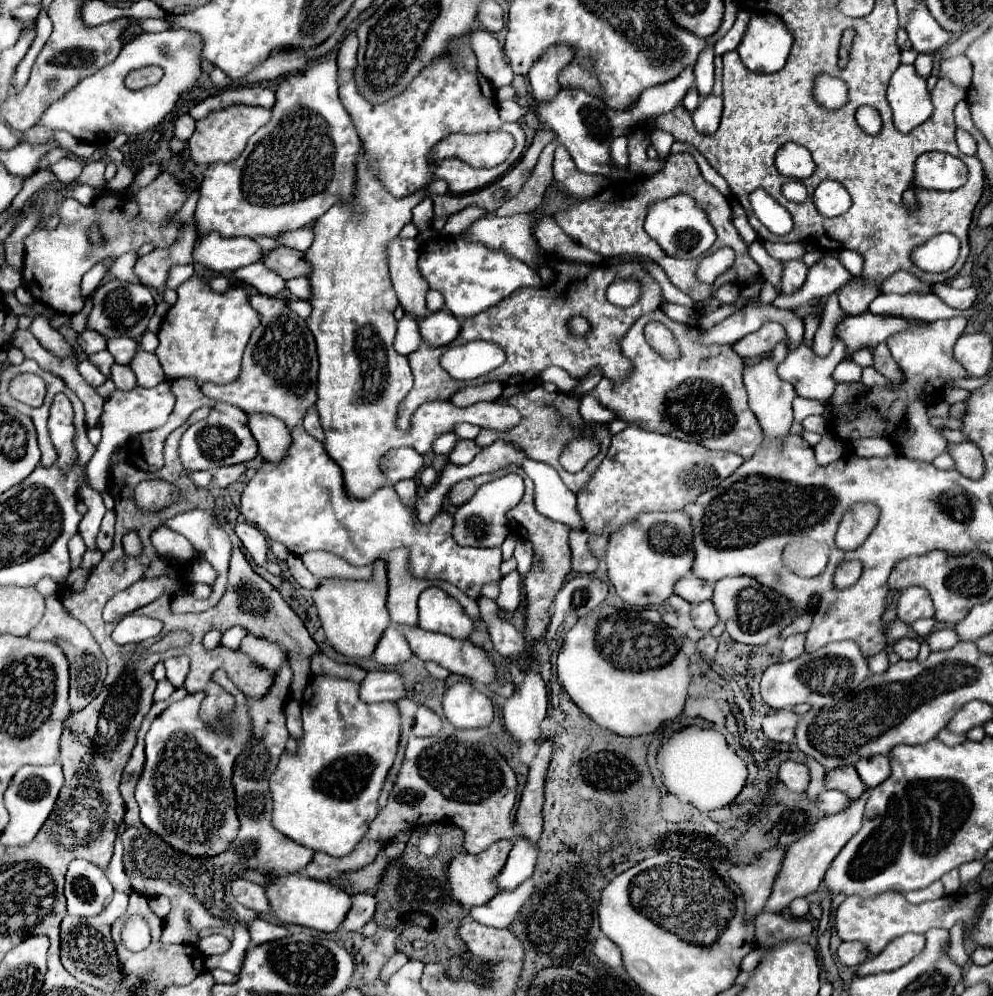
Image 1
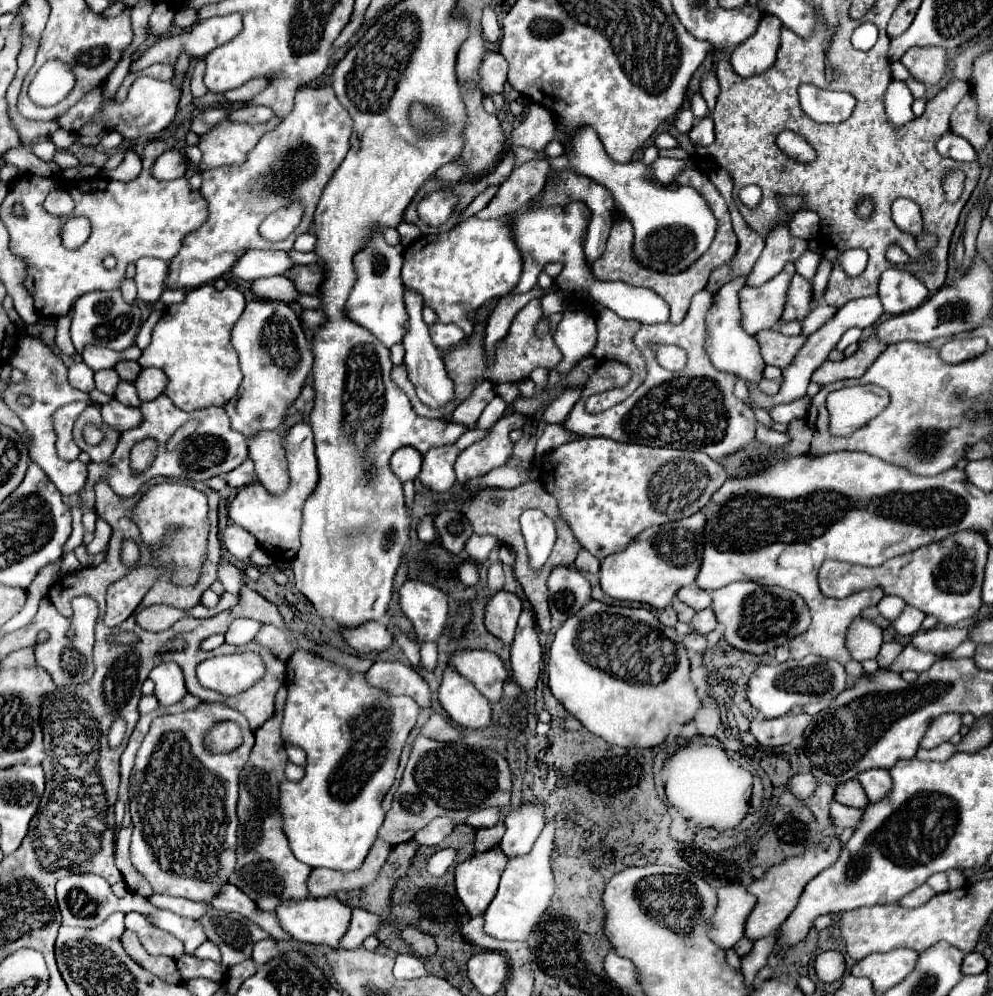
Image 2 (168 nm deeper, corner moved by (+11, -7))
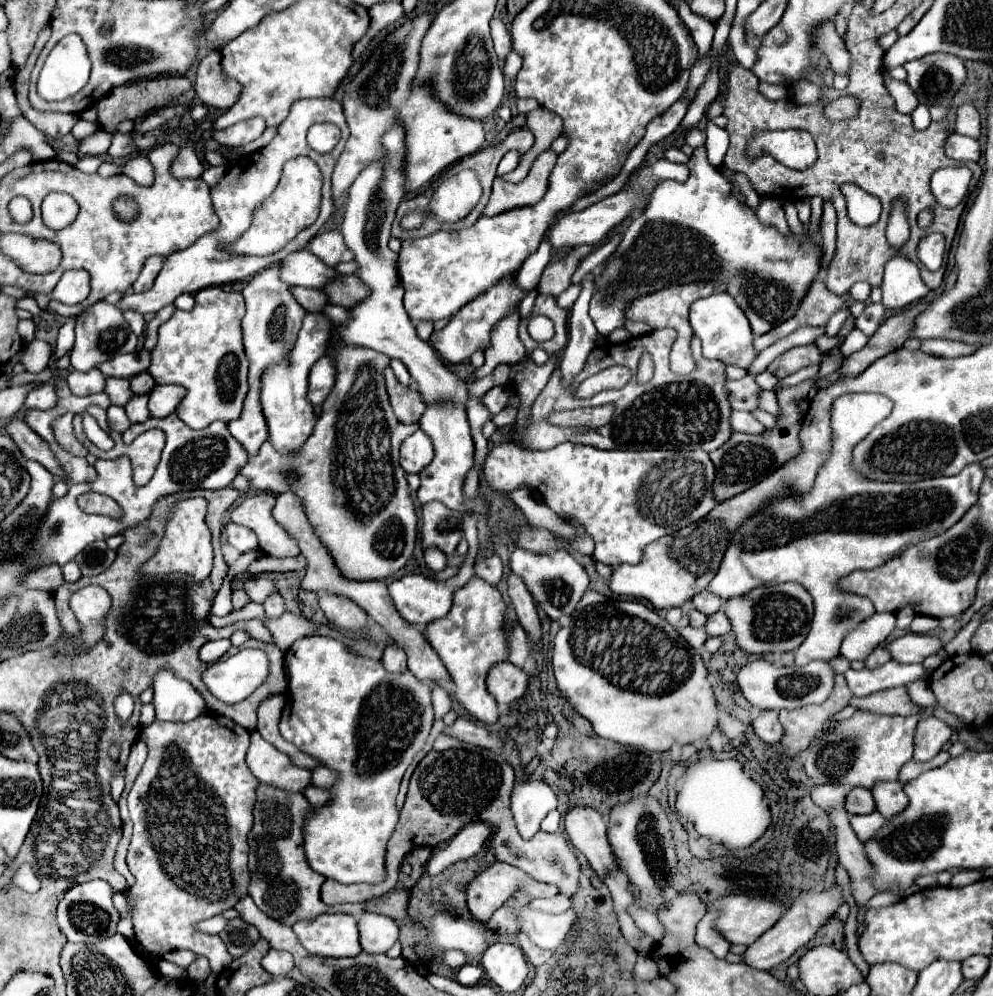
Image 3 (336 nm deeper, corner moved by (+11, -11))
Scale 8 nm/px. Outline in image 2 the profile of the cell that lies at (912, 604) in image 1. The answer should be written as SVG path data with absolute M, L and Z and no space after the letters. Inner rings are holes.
M907 605L907 607L903 609L903 613L895 619L893 629L895 629L899 635L913 635L913 633L919 631L923 617L925 617L923 611L919 611L919 609Z

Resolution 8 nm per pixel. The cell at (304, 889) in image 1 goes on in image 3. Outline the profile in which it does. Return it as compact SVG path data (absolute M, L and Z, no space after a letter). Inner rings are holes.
M323 915L293 927L301 945L321 957L355 957L361 953L357 919L351 915Z

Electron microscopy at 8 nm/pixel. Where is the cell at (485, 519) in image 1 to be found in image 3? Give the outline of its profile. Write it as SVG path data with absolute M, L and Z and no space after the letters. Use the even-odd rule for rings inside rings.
M433 501L423 505L423 525L421 525L421 545L437 547L445 555L453 555L457 543L463 537L461 513L447 509L443 503Z

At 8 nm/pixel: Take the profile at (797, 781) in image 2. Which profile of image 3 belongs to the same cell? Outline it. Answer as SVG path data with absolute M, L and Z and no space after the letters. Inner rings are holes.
M819 785L811 791L811 799L823 809L837 809L845 805L851 787L845 785Z

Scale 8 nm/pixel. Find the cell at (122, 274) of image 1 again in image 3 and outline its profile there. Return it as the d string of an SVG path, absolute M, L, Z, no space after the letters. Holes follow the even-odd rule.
M125 311L123 315L125 315L125 321L129 323L131 331L133 331L135 335L141 335L141 333L143 333L143 325L145 325L143 315L141 315L141 313L137 313L137 311Z

